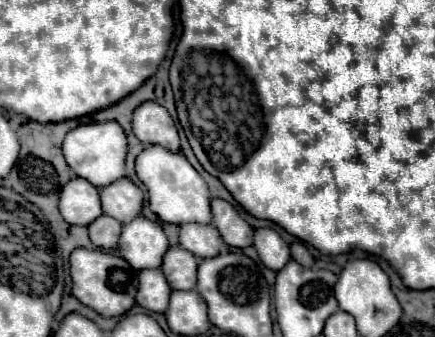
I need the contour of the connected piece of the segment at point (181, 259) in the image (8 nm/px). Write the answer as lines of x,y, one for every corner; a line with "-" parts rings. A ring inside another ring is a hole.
170,247
166,251
162,271
172,289
190,291
196,287
196,269
198,259
192,253
186,253
182,247

